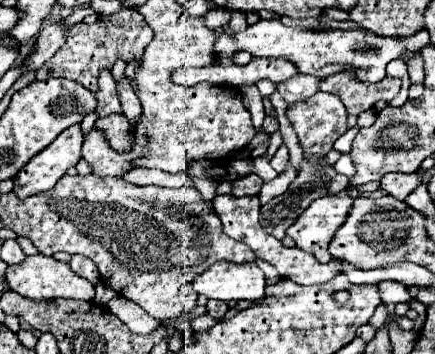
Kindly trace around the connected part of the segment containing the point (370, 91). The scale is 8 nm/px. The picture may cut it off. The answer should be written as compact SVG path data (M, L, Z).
M342 72L342 74L334 74L330 78L324 78L318 84L318 90L338 94L338 98L346 106L348 114L358 116L358 114L374 108L378 100L390 102L400 92L400 86L402 86L402 82L396 78L390 78L390 76L378 84L362 84L362 82L354 80L354 76L350 72Z

